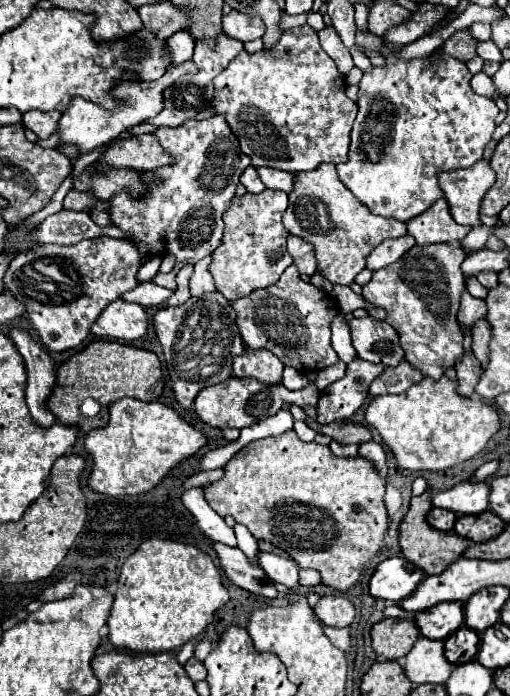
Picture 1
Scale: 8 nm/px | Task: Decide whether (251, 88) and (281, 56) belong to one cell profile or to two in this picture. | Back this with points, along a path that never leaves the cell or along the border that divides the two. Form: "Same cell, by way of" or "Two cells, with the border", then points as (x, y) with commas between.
Same cell, by way of (257, 74)

